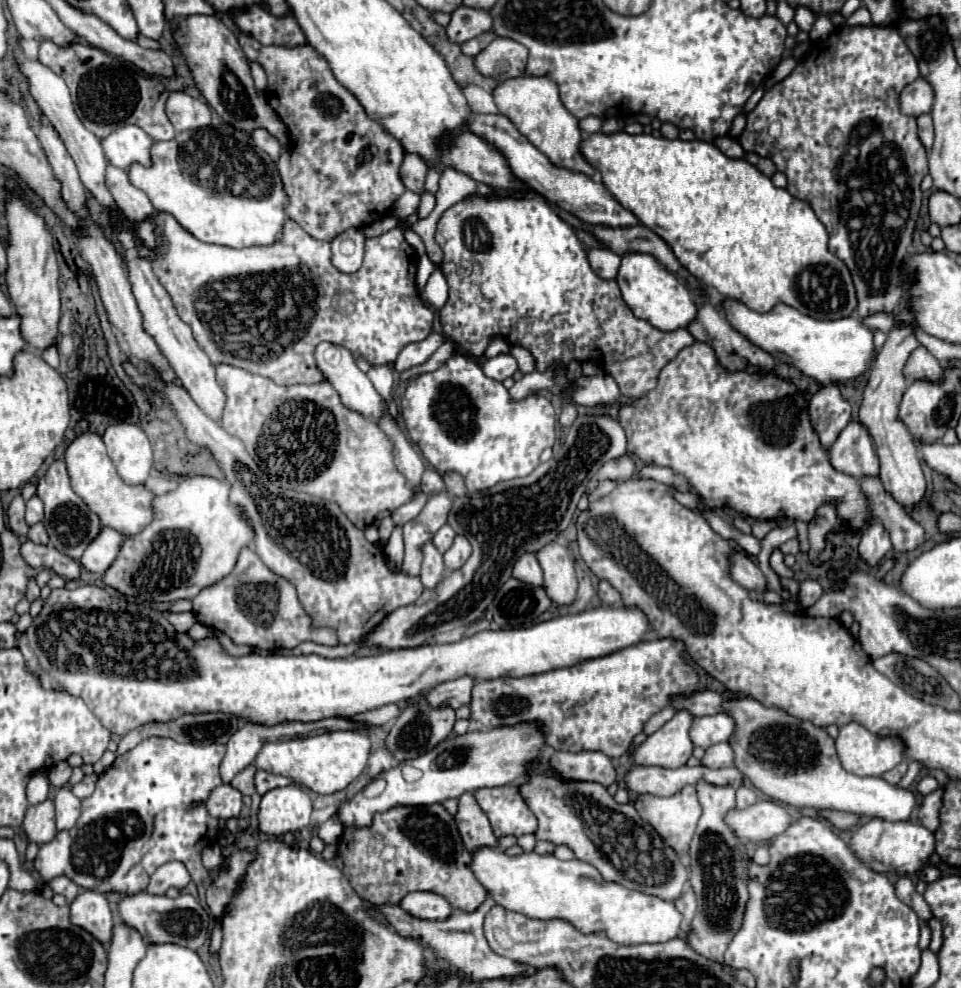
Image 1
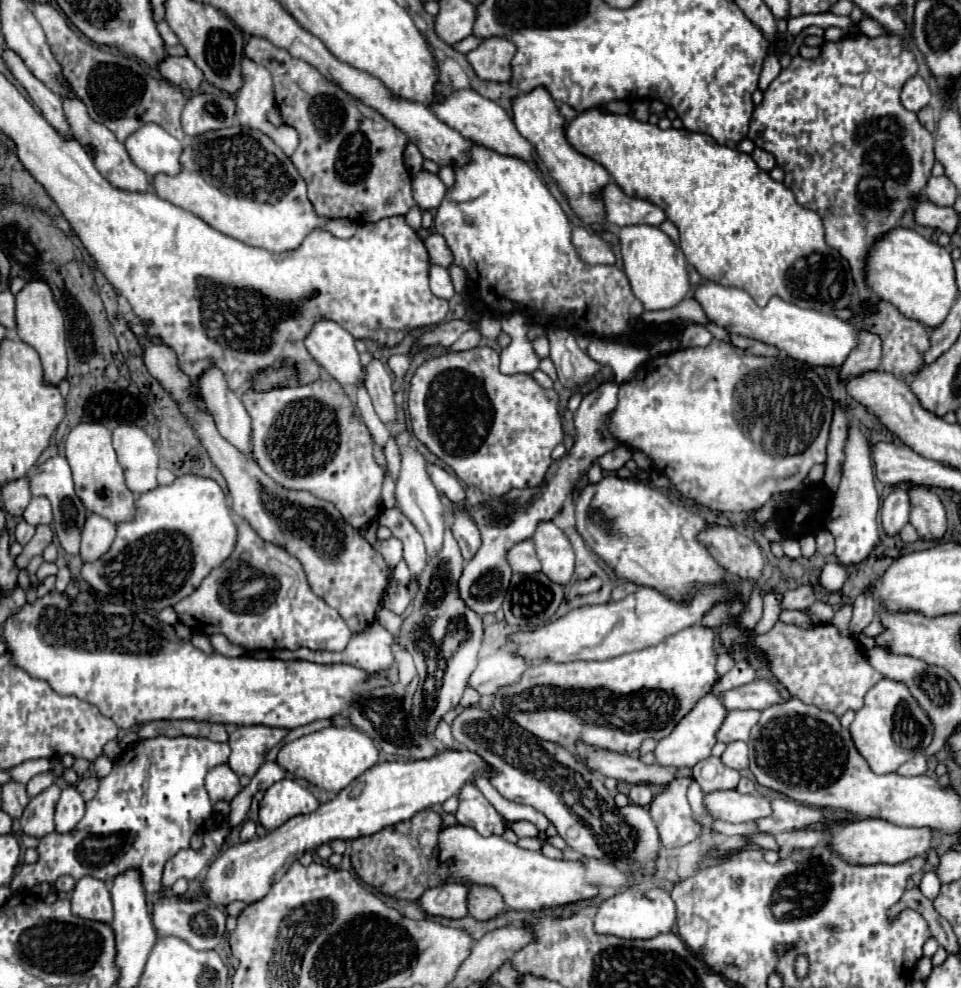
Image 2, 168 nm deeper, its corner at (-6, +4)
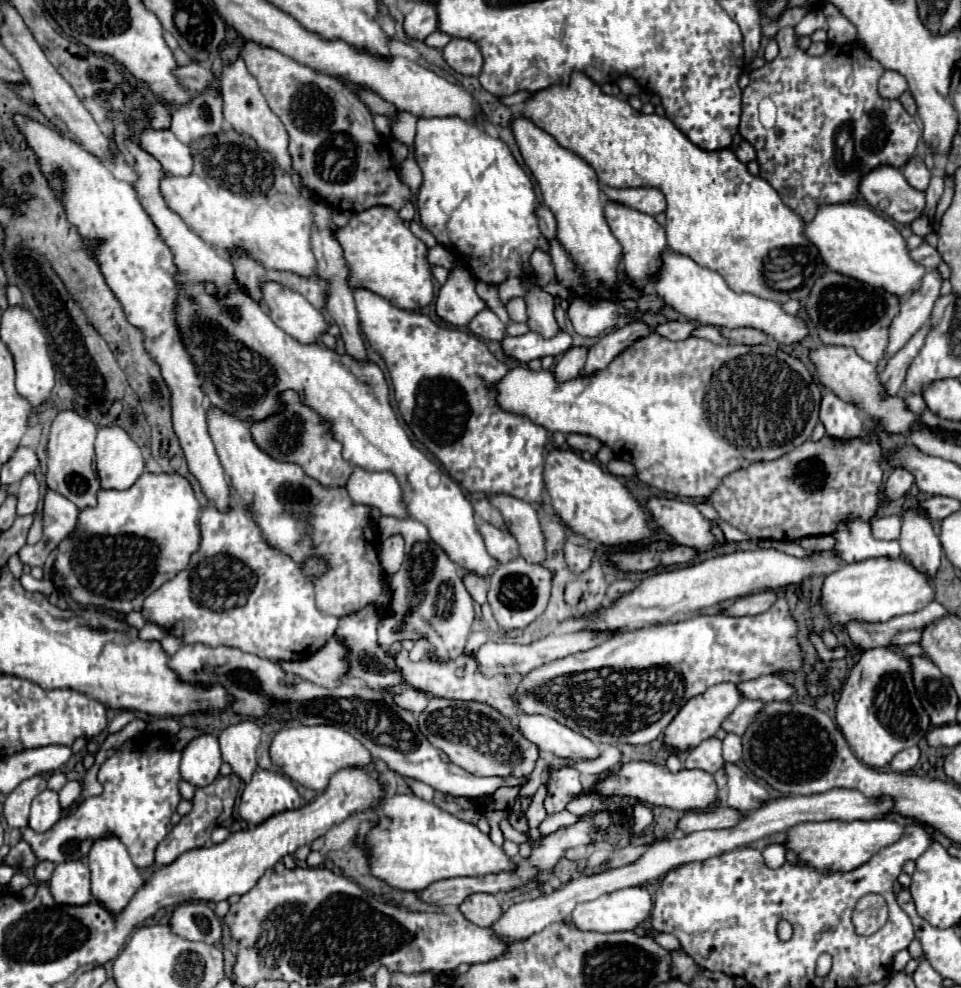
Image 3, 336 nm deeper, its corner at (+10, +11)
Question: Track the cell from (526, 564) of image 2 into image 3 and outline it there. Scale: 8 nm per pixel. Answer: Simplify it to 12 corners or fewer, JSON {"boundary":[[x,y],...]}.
{"boundary":[[484,522],[480,534],[498,562],[520,556],[510,532]]}

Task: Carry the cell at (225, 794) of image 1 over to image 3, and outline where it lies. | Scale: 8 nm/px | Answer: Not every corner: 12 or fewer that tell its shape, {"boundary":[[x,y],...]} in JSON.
{"boundary":[[216,736],[184,748],[180,774],[200,788],[216,780],[222,758]]}

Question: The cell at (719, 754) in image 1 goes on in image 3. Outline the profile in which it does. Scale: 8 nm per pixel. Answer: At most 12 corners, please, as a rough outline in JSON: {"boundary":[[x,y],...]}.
{"boundary":[[726,734],[722,740],[724,762],[738,762],[742,742],[736,734]]}

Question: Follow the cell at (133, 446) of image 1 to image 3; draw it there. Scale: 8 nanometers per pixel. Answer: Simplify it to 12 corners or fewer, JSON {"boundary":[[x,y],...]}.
{"boundary":[[120,426],[98,430],[102,488],[126,490],[144,472]]}

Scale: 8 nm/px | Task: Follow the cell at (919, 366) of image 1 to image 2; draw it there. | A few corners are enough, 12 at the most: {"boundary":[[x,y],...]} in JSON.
{"boundary":[[884,299],[850,305],[856,333],[882,339],[882,371],[922,369],[928,329]]}

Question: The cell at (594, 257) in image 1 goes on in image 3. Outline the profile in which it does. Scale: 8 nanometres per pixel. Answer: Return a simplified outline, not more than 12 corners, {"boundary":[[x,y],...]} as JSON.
{"boundary":[[540,204],[536,216],[548,240],[556,240],[556,218]]}

